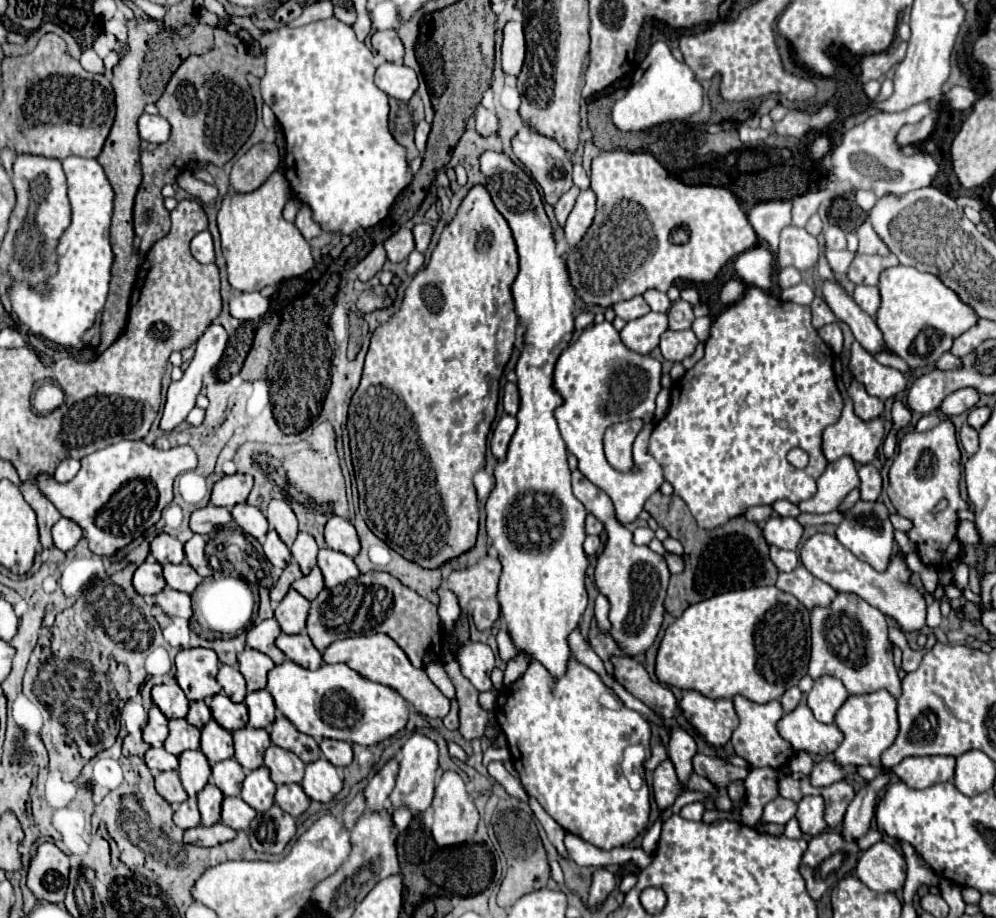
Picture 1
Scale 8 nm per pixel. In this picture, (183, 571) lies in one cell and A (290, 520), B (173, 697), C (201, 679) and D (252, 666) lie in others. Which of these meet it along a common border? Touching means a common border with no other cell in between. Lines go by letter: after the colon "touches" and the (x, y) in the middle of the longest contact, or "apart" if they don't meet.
A: apart
B: apart
C: apart
D: apart

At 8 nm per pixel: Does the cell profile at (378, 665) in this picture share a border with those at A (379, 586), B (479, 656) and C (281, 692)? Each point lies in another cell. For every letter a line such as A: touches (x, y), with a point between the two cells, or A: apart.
A: touches (379, 632)
B: apart
C: touches (373, 681)

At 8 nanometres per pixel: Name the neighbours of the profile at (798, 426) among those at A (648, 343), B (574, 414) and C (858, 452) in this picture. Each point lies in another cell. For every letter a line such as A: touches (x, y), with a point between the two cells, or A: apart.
A: apart
B: touches (661, 469)
C: touches (822, 435)

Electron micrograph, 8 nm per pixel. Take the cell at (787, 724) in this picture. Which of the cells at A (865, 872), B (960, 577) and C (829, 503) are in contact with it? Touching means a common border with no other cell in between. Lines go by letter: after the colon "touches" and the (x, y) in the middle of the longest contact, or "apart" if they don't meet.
A: apart
B: apart
C: apart

